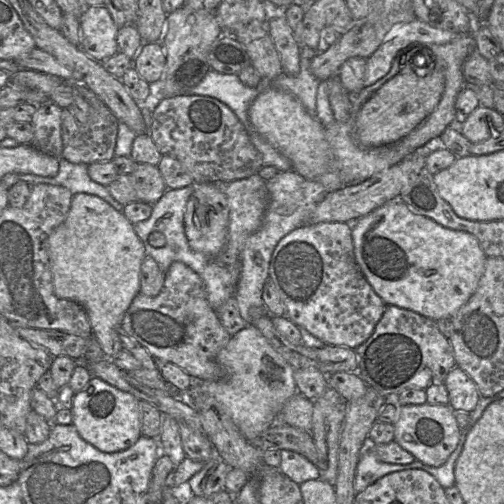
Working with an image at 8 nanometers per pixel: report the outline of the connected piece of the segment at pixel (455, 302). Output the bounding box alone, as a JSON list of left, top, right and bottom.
[352,200,487,321]

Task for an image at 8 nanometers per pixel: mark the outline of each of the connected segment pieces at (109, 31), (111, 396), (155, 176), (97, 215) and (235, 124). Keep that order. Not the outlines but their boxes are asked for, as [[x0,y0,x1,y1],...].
[[80,6,118,62],[73,377,142,453],[130,163,167,204],[44,193,147,360],[148,95,263,184]]

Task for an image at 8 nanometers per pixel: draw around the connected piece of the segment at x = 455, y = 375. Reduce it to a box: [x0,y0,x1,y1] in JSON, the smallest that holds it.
[443,367,481,412]

